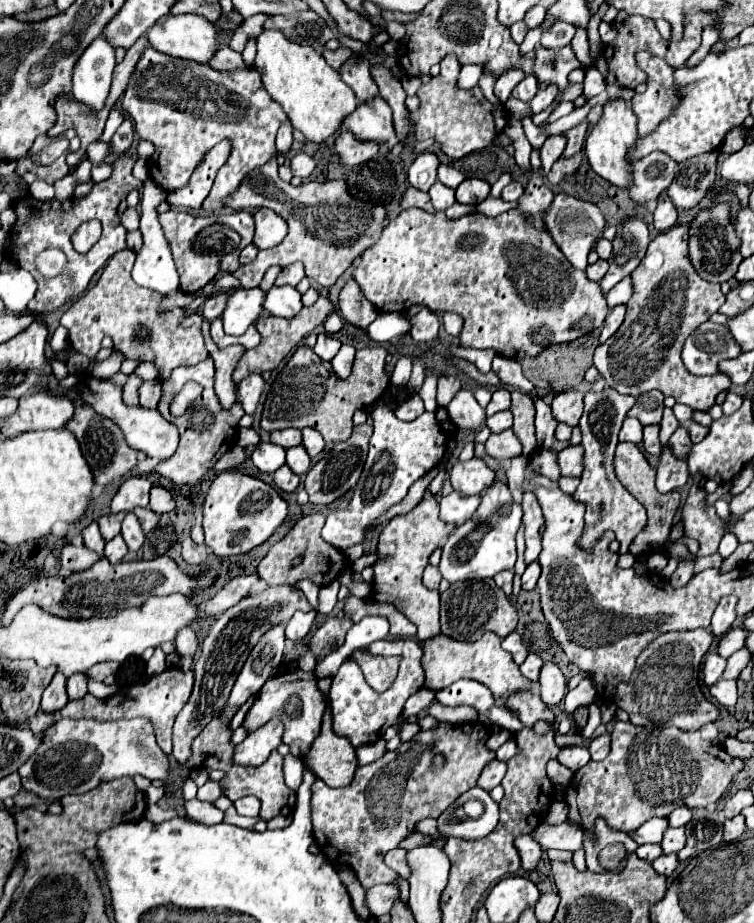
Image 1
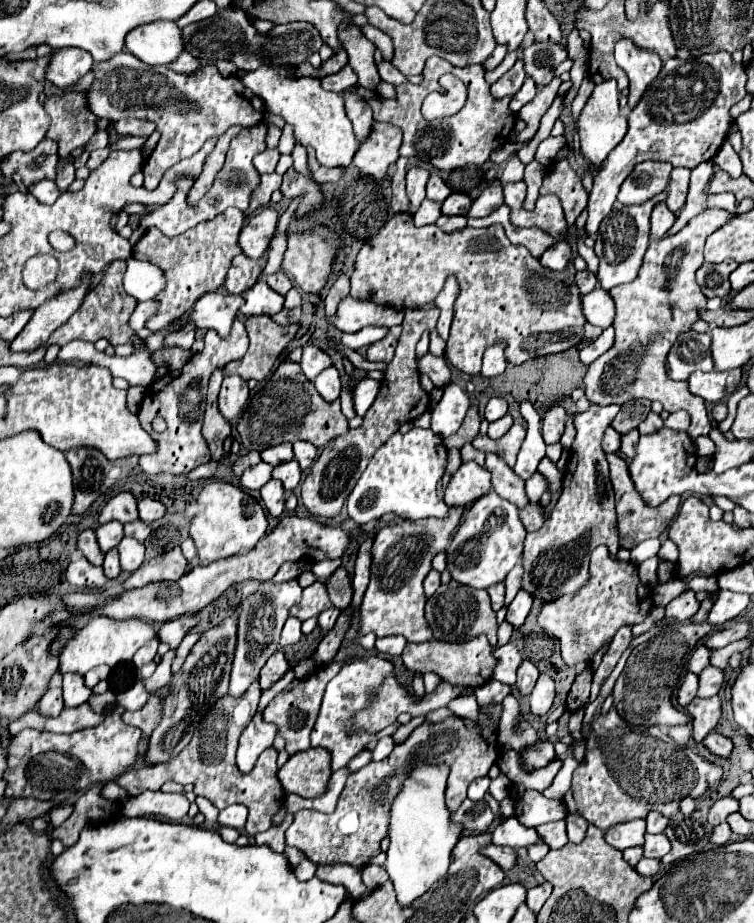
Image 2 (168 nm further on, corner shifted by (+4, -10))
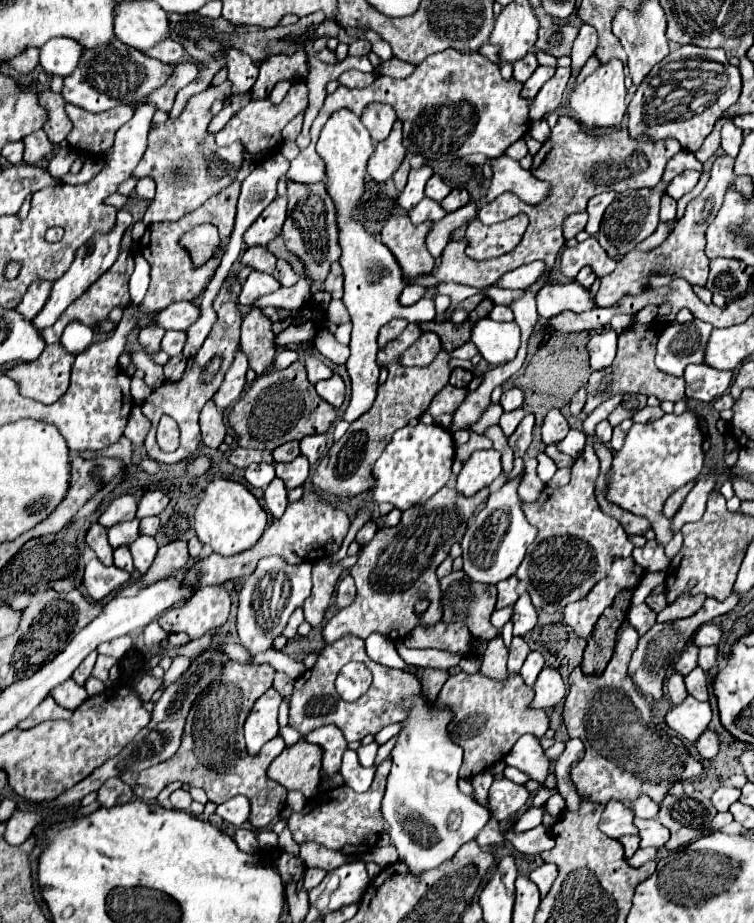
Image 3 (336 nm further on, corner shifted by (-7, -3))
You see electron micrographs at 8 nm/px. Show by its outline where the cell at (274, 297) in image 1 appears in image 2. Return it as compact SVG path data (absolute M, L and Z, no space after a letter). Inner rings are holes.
M258 281L252 289L242 293L244 297L244 305L240 307L240 313L244 317L250 315L274 315L282 309L284 297L276 291L272 291L266 281Z

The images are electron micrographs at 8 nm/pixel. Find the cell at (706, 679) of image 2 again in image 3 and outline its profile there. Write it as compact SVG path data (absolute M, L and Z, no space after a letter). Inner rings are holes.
M693 670L691 674L685 676L687 682L687 690L691 696L695 696L697 700L709 700L709 690L711 690L711 676L705 670Z

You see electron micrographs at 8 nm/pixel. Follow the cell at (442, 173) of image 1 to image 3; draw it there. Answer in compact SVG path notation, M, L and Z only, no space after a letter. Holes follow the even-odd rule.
M433 174L433 176L429 178L427 186L425 186L427 198L433 198L433 200L437 200L437 202L441 202L449 192L451 192L451 186L445 184L445 180L443 180L439 174Z

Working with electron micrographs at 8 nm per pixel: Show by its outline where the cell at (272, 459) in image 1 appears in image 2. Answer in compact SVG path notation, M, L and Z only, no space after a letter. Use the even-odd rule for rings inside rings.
M258 463L254 467L248 467L242 477L240 477L240 483L246 491L258 491L262 485L266 485L270 481L270 475L272 473L272 465L266 465L266 463Z

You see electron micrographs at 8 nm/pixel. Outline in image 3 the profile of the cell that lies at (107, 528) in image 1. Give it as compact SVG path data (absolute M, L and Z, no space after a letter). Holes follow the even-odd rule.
M129 520L129 522L119 522L115 526L109 528L109 544L113 548L117 546L129 546L135 542L135 538L139 536L139 520Z

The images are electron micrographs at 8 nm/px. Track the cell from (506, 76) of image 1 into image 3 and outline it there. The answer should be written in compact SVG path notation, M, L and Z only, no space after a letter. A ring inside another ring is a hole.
M533 52L531 54L527 54L527 56L523 56L519 62L515 62L513 64L513 78L515 80L519 80L519 82L525 82L535 70L537 70L537 58Z

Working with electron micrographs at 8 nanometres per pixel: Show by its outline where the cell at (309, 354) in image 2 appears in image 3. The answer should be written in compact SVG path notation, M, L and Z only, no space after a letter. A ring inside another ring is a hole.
M305 354L305 368L307 368L307 378L313 384L317 384L319 380L325 380L325 378L333 376L333 370L323 360L319 360L313 354Z

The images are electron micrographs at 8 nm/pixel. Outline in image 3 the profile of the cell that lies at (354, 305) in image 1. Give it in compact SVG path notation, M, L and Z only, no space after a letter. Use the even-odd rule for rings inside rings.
M339 262L331 264L331 272L325 280L325 292L329 292L333 300L343 298L343 268L341 268Z

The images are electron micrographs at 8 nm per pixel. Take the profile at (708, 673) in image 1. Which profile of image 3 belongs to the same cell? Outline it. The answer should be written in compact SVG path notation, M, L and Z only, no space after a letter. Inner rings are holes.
M673 674L667 680L667 702L681 704L687 696L689 696L689 692L685 688L685 676L683 674Z

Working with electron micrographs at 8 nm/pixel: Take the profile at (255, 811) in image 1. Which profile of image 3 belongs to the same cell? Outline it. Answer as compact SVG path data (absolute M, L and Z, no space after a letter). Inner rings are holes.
M235 796L223 804L217 806L215 810L225 822L233 824L233 826L245 826L249 820L249 812L251 812L251 802L245 796Z

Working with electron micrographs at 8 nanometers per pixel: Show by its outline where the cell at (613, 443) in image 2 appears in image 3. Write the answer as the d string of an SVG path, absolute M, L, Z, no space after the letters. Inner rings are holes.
M603 420L603 422L599 422L595 434L597 434L597 438L599 438L603 444L609 444L609 442L611 442L611 436L613 436L613 426L611 426L607 420Z

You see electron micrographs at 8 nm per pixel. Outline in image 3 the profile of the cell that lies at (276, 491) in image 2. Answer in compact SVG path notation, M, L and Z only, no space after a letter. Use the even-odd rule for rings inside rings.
M275 478L267 488L265 488L265 502L267 502L267 510L273 514L273 518L279 518L285 508L287 508L287 490L283 486L283 480Z

